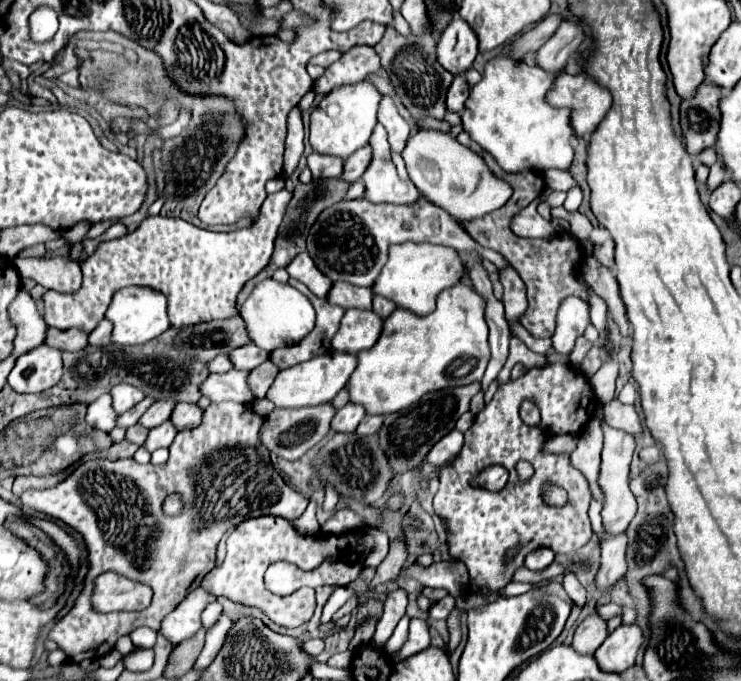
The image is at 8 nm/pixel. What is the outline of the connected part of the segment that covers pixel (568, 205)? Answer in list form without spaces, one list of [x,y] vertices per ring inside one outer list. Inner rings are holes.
[[[576,186],[575,188],[571,188],[567,192],[567,197],[564,202],[564,207],[568,211],[577,211],[582,203],[583,200],[583,193],[579,186]]]

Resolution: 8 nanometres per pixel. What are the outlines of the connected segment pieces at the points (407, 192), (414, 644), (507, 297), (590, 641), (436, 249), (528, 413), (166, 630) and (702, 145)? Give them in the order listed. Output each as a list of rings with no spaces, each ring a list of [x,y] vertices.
[[[381,124],[375,126],[375,132],[369,140],[373,146],[373,162],[363,174],[367,186],[367,200],[387,202],[387,204],[413,204],[419,200],[417,188],[411,180],[401,180],[391,162],[391,148],[387,142],[387,132]]]
[[[411,620],[411,626],[409,626],[409,638],[405,642],[405,646],[401,648],[401,652],[397,654],[401,660],[417,654],[417,652],[423,652],[425,648],[429,648],[431,644],[431,638],[429,638],[429,626],[423,622],[423,620]]]
[[[511,266],[501,272],[501,284],[505,288],[505,292],[503,292],[505,318],[509,322],[519,322],[521,316],[525,314],[525,310],[527,310],[525,284],[519,280],[519,274]]]
[[[595,612],[577,626],[573,636],[573,648],[577,652],[595,652],[605,642],[607,636],[609,636],[607,622]]]
[[[405,242],[393,244],[389,248],[389,262],[381,270],[373,292],[393,300],[399,308],[407,308],[417,316],[427,316],[433,312],[437,304],[437,296],[445,290],[455,286],[465,274],[463,260],[457,250],[449,246],[435,246],[425,242]]]
[[[526,400],[522,403],[519,411],[521,420],[529,426],[535,426],[539,422],[539,409],[531,401]]]
[[[195,588],[177,610],[173,610],[161,624],[161,636],[171,642],[173,650],[187,638],[195,636],[201,628],[201,612],[217,600],[213,594],[205,592],[203,588]]]
[[[701,84],[693,98],[681,102],[681,136],[689,154],[699,154],[715,144],[721,120],[719,98],[721,88],[713,84]]]

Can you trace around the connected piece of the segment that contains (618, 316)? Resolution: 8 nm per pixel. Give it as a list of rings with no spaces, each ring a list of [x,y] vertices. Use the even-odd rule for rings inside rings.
[[[587,258],[583,262],[583,280],[589,284],[589,288],[607,302],[609,308],[609,320],[617,324],[623,340],[631,338],[631,326],[627,322],[625,306],[619,296],[619,284],[615,280],[615,274],[611,274],[609,268],[601,266],[595,258]]]

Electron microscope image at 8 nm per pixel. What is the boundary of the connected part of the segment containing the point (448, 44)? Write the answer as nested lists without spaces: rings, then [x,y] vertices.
[[[459,16],[445,28],[437,46],[437,60],[451,74],[461,74],[471,68],[477,56],[477,36],[473,28]]]

